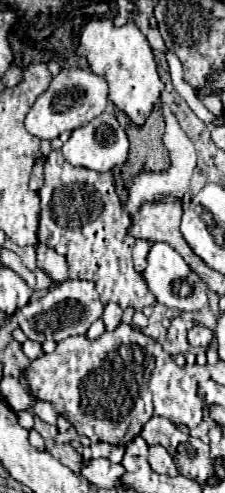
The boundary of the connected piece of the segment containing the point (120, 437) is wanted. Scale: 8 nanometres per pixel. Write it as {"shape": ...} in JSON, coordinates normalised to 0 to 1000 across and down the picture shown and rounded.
{"shape":[[[529,657],[502,673],[449,677],[422,694],[396,694],[378,682],[316,682],[262,694],[244,714],[156,726],[111,763],[147,803],[227,815],[236,828],[404,897],[564,905],[564,897],[582,897],[627,876],[636,860],[689,842],[742,844],[778,864],[822,860],[831,868],[867,868],[893,856],[902,811],[884,803],[876,779],[911,767],[911,746],[876,738],[787,742],[769,726],[680,686],[636,682],[636,673],[600,669],[573,657]]]}

